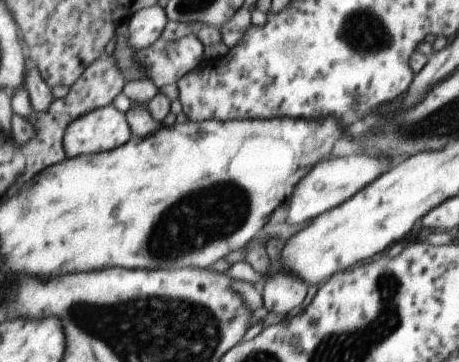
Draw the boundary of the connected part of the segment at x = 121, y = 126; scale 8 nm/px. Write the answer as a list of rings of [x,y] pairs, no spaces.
[[[112,104],[74,121],[66,134],[65,146],[70,157],[78,157],[84,153],[112,151],[126,145],[134,136],[126,112]]]

